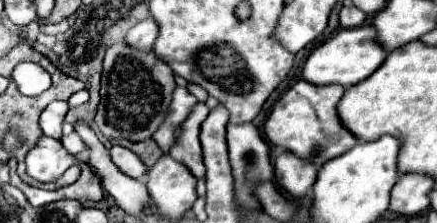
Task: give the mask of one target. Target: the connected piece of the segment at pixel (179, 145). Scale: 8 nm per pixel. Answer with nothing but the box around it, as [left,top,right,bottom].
[170,104,208,178]

